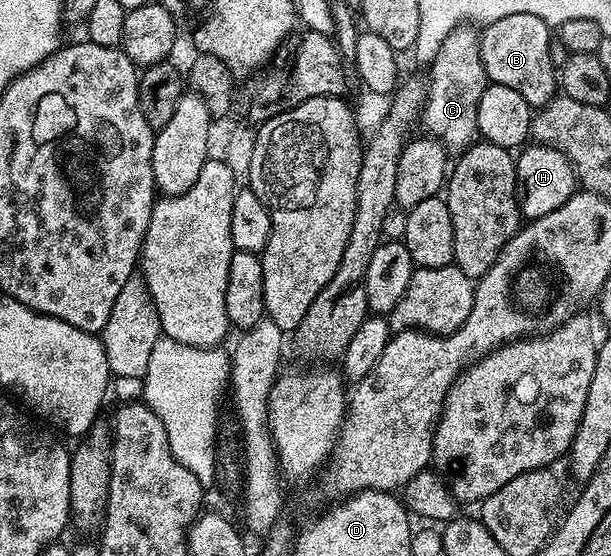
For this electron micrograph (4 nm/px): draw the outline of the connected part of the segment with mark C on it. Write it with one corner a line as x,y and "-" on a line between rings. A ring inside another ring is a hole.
464,25
445,37
441,49
437,49
437,57
429,64
431,83
429,79
422,118
425,123
427,119
427,127
431,130
428,132
451,149
466,148
476,138
477,105
489,82
479,55
480,36
471,31
474,30

